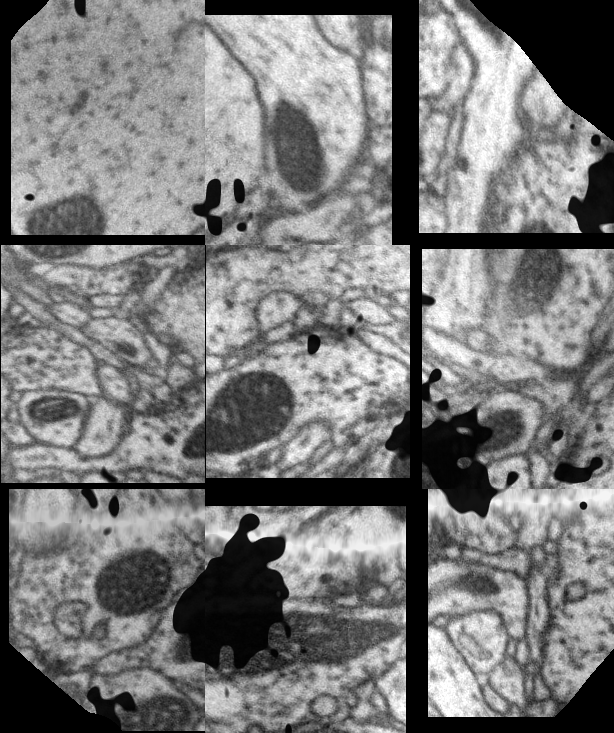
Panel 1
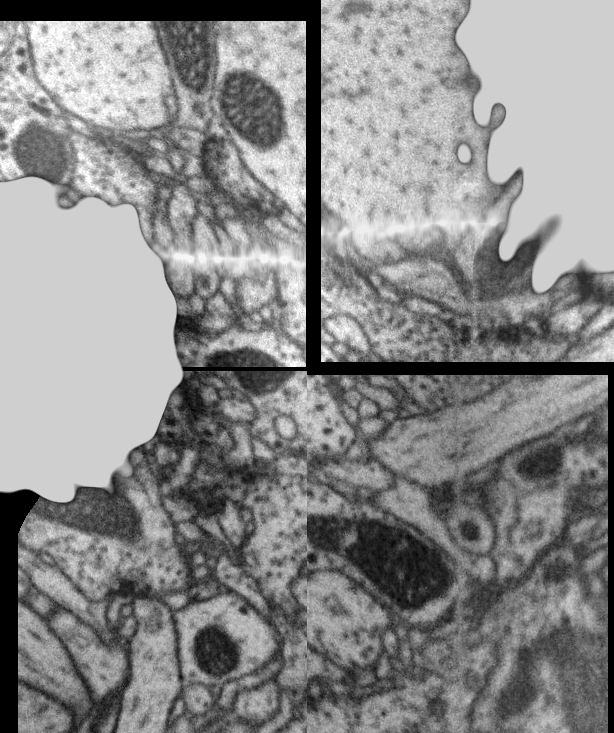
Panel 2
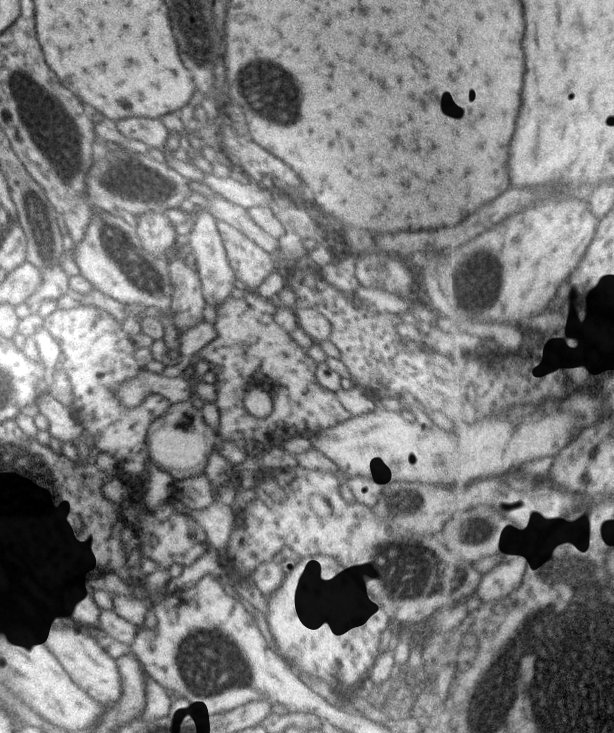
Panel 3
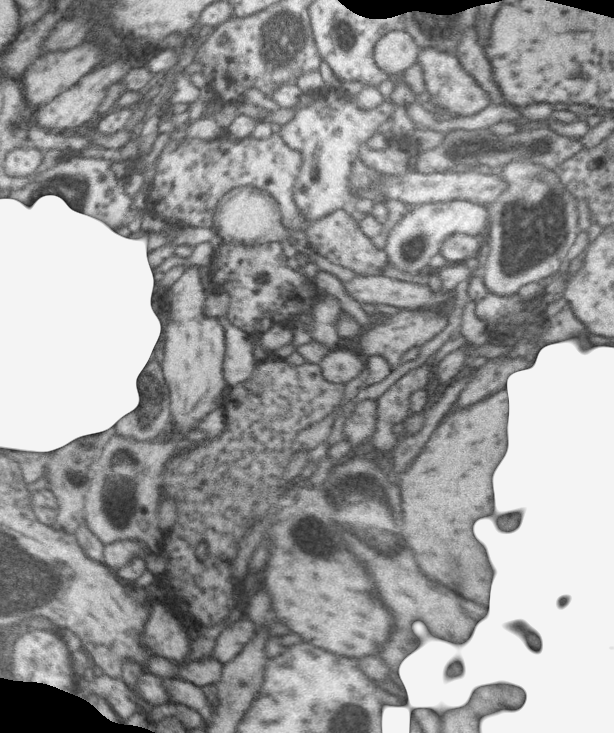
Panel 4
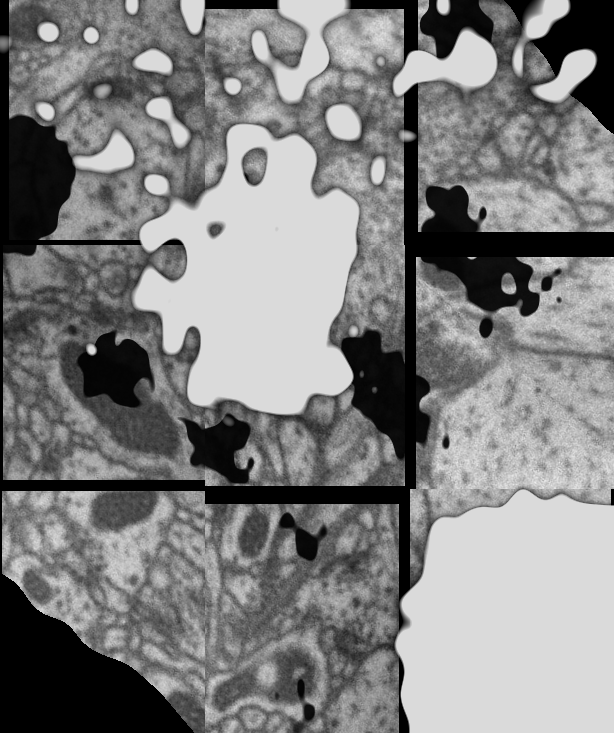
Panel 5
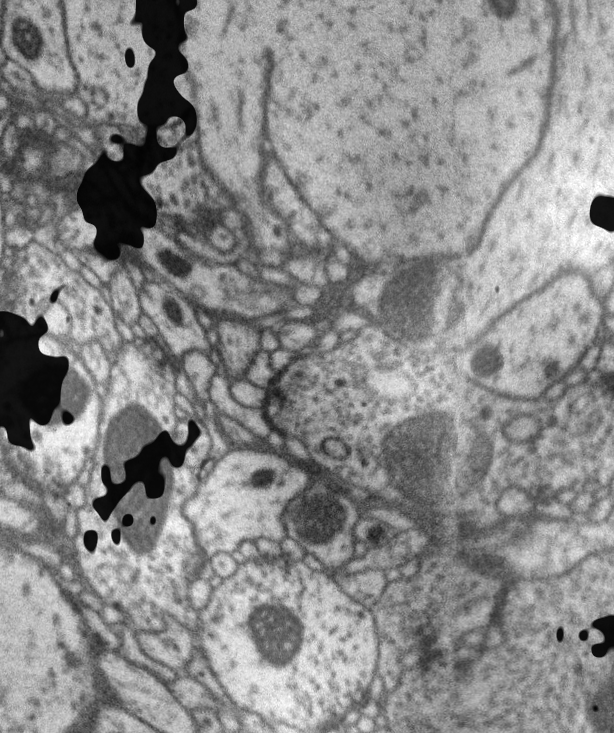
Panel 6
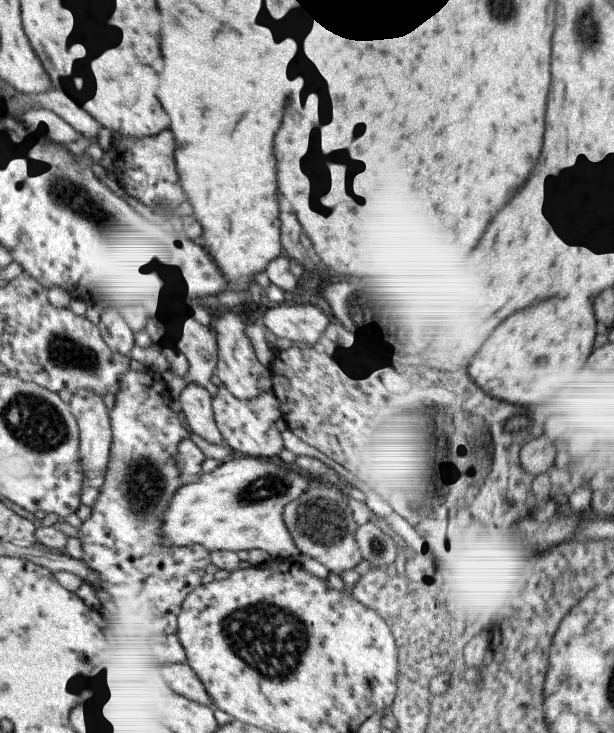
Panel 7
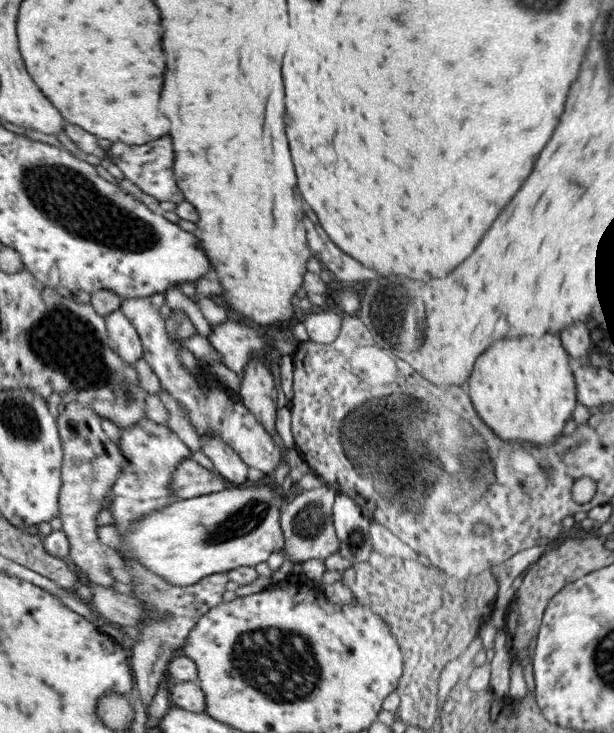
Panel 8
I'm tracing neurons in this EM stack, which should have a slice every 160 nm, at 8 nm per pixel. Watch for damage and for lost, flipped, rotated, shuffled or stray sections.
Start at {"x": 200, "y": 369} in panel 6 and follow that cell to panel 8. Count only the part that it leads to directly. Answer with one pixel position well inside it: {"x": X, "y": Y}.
{"x": 227, "y": 464}

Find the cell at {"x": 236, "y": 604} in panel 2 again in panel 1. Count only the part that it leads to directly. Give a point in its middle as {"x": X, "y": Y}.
{"x": 482, "y": 642}

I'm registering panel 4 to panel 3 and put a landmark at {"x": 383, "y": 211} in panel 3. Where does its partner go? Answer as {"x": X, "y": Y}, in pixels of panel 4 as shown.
{"x": 433, "y": 472}

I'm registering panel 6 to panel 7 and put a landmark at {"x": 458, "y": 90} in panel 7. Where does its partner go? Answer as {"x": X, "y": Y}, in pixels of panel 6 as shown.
{"x": 464, "y": 79}

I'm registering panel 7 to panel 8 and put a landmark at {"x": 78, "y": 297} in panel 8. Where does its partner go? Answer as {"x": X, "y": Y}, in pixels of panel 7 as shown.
{"x": 78, "y": 316}

